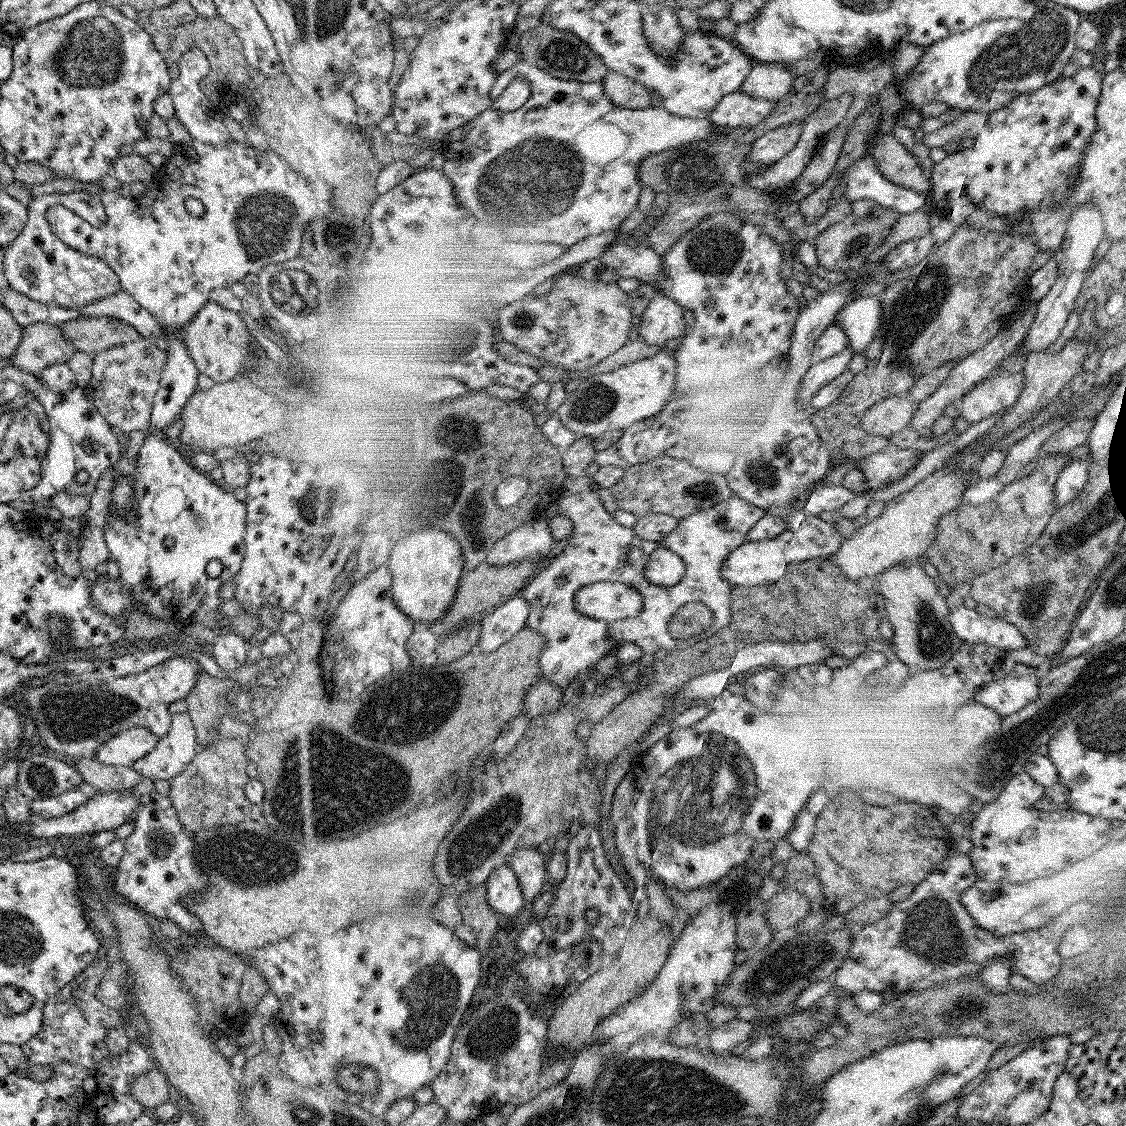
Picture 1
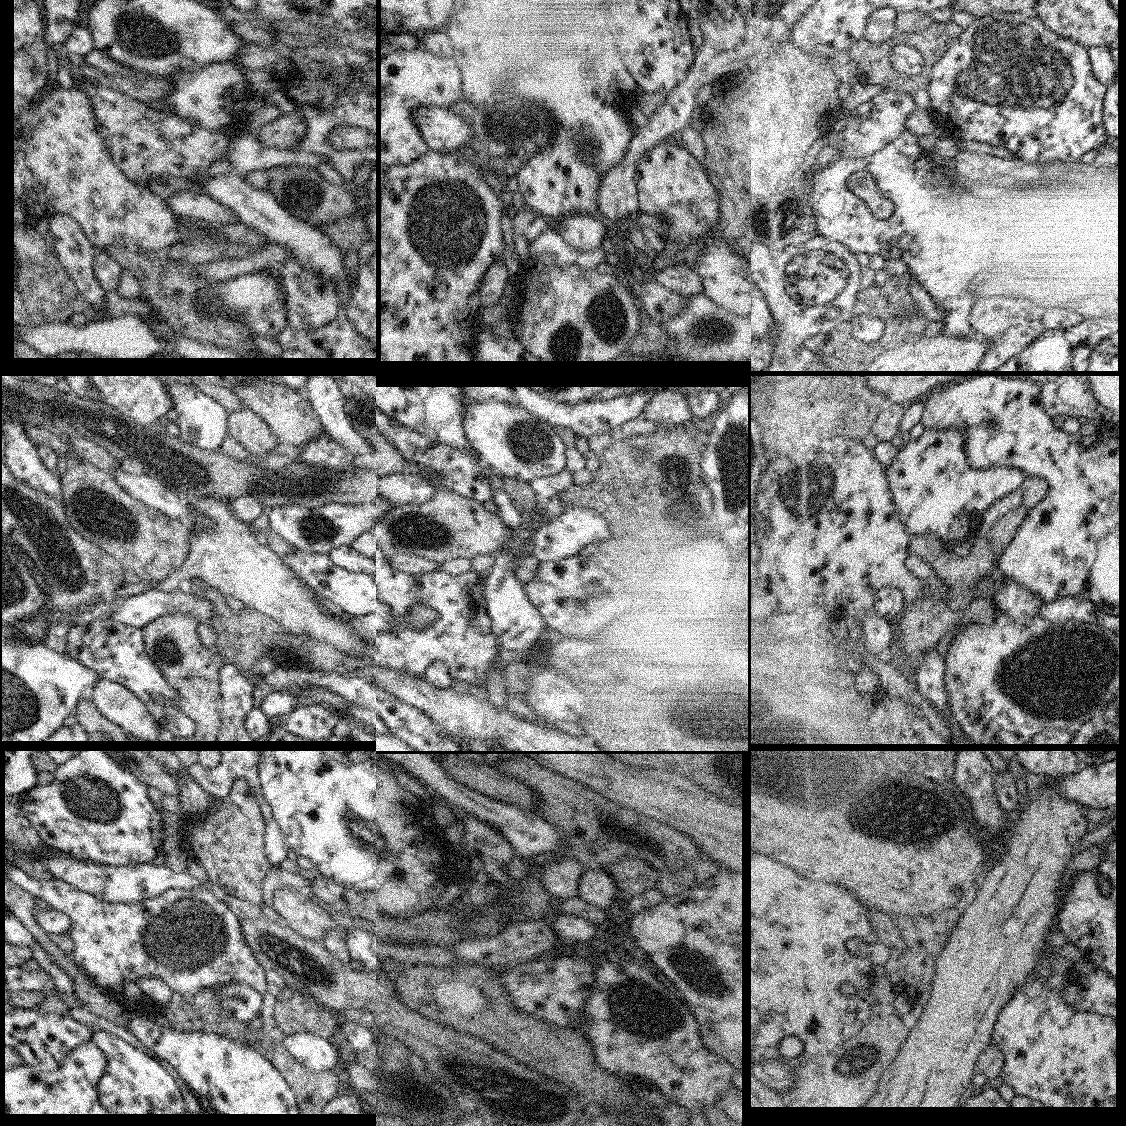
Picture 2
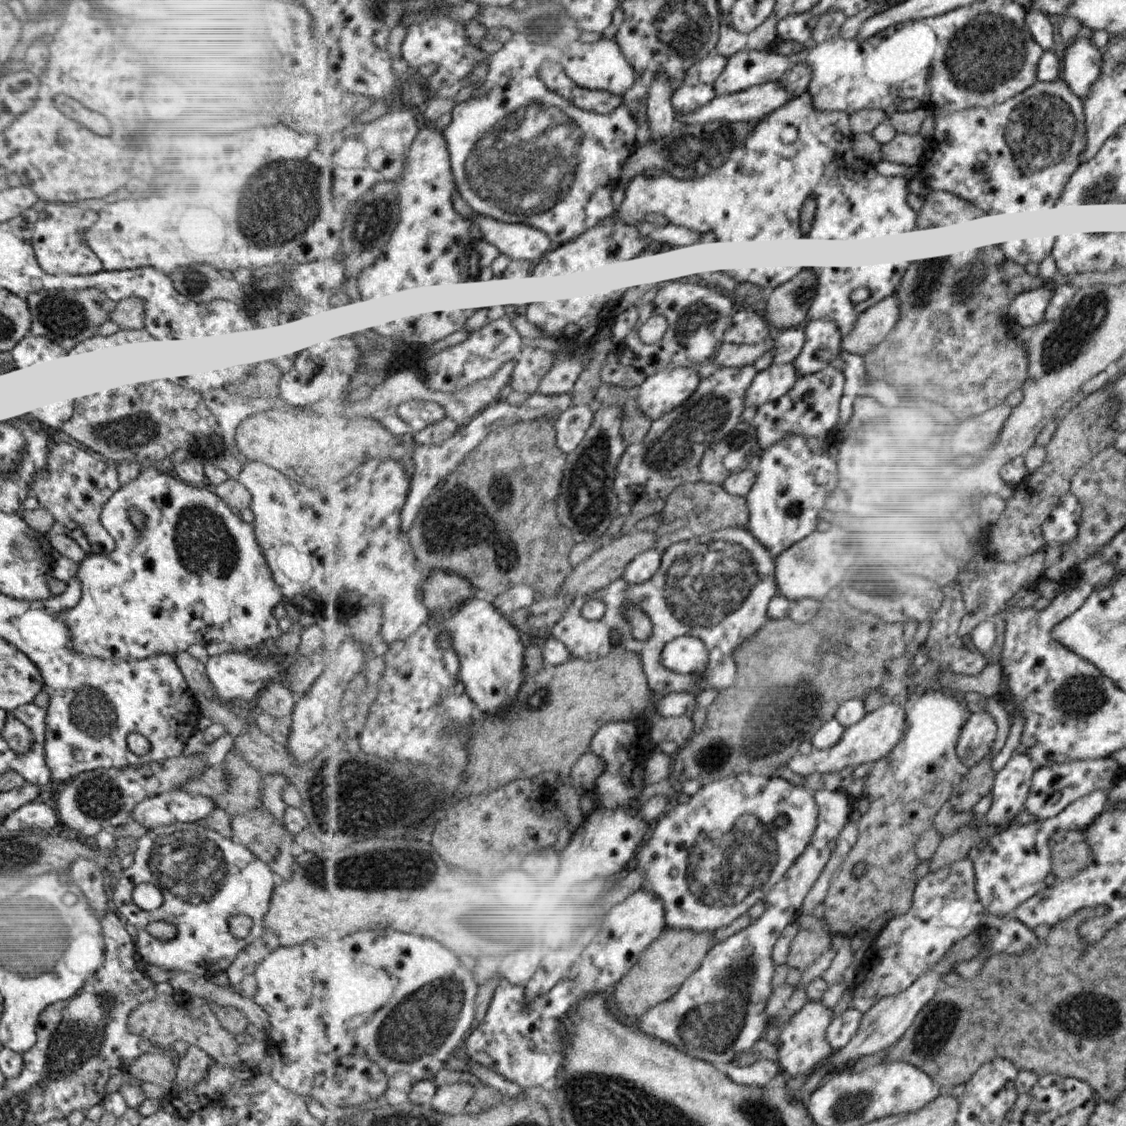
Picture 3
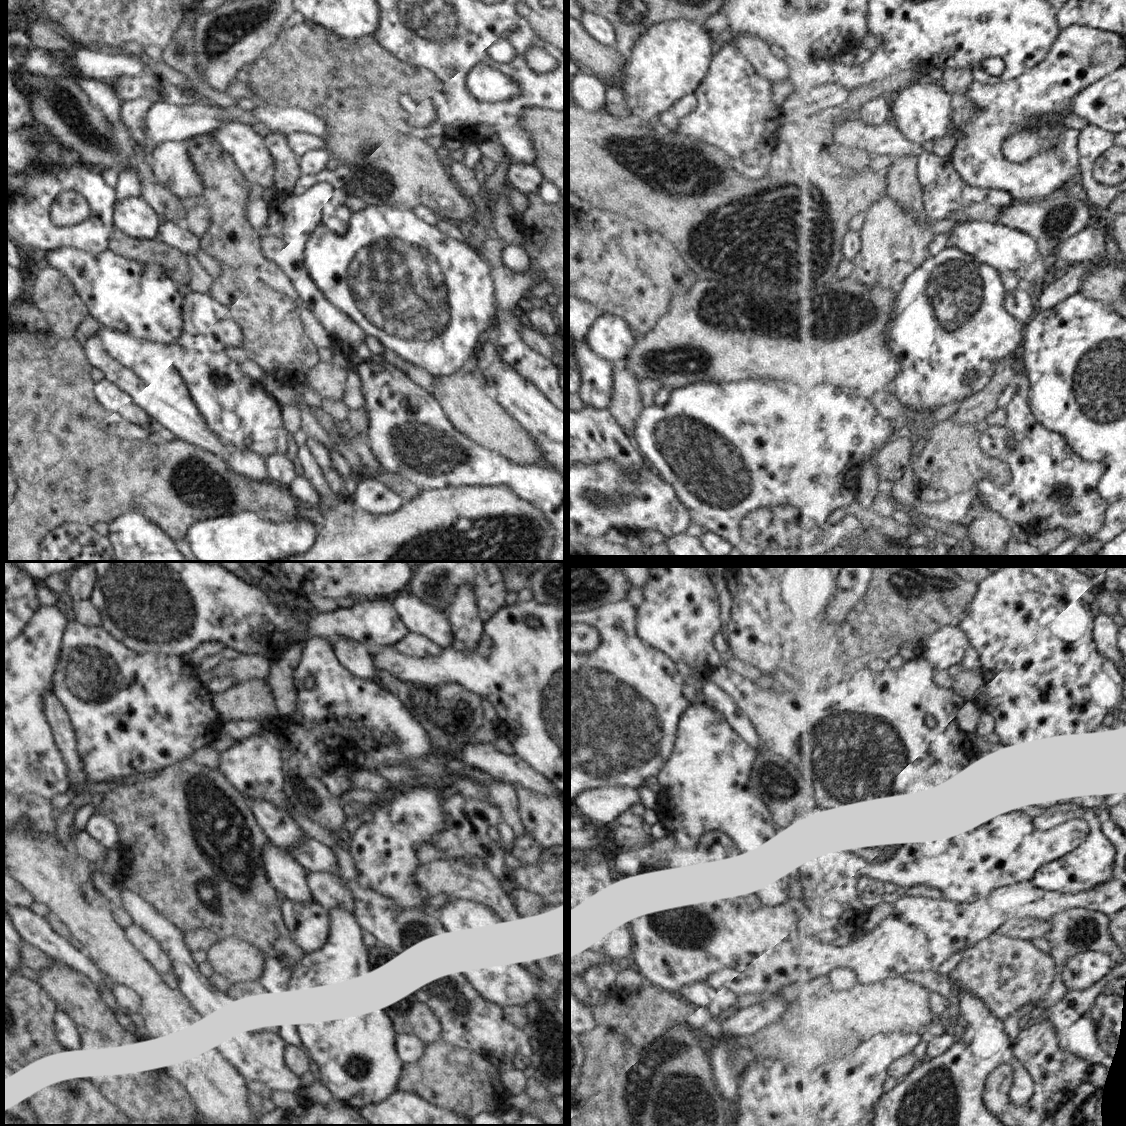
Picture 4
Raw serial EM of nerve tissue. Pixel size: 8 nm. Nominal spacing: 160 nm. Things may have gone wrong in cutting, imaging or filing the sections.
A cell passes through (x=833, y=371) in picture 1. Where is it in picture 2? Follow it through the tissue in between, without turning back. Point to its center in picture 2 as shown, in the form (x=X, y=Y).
(x=324, y=394)

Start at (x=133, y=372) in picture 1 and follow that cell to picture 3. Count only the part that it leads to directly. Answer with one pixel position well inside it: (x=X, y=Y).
(x=134, y=415)

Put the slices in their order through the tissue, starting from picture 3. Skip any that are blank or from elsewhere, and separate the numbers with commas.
3, 4, 1, 2

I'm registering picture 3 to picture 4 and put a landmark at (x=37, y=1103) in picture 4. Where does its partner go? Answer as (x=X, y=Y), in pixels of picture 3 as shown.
(x=1106, y=548)

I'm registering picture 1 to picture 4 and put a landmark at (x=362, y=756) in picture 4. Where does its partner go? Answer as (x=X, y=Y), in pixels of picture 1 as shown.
(x=780, y=224)

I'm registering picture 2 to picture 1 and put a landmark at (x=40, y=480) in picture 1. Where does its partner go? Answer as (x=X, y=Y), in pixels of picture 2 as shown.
(x=1095, y=403)

